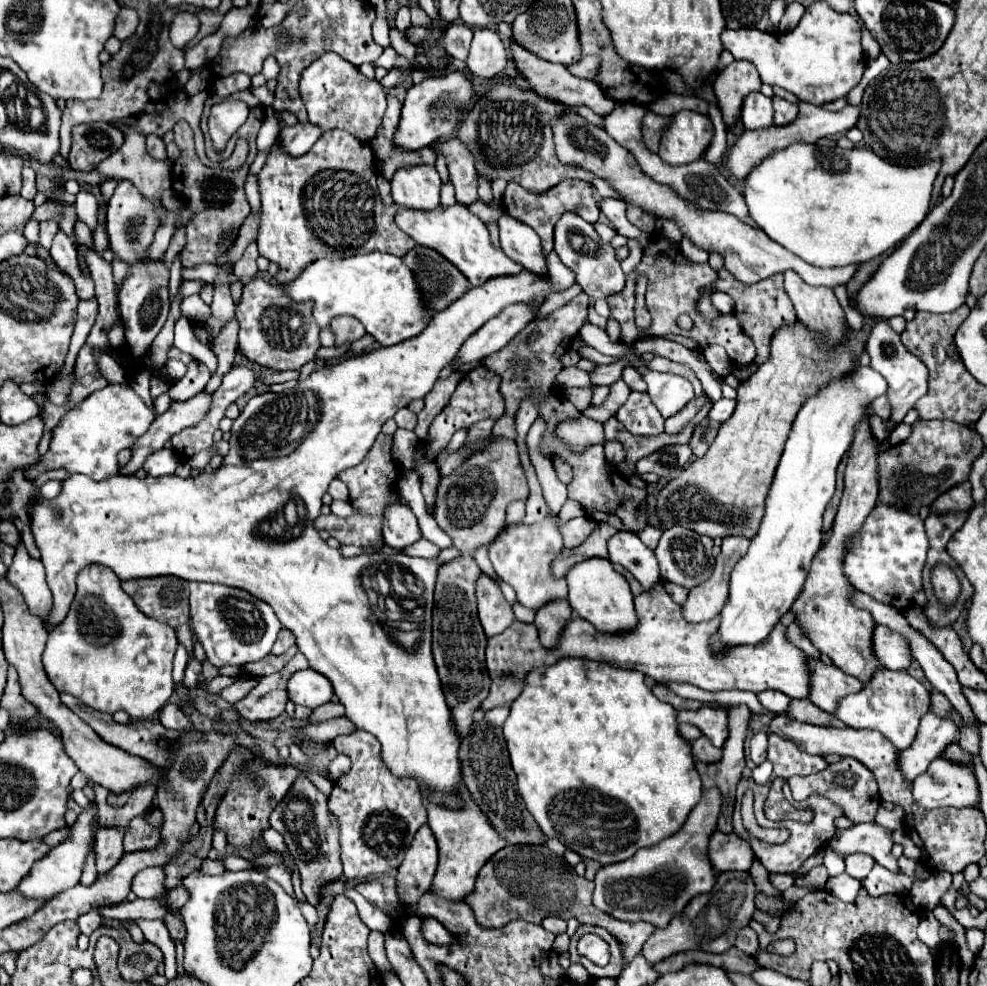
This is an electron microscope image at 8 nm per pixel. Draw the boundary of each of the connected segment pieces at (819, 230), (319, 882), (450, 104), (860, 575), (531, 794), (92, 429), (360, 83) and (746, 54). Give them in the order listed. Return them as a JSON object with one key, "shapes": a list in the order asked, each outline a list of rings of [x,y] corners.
{"shapes":[[[[794,143],[782,151],[776,151],[774,155],[766,157],[758,167],[752,169],[752,173],[746,177],[746,185],[744,185],[744,199],[746,205],[750,209],[750,217],[758,223],[758,227],[776,243],[780,243],[782,247],[786,247],[788,251],[792,251],[794,255],[798,255],[800,259],[804,259],[810,265],[816,267],[842,267],[842,265],[850,265],[850,263],[864,263],[870,261],[882,253],[886,253],[888,249],[896,247],[898,243],[902,243],[928,215],[928,207],[930,207],[930,191],[934,185],[934,179],[938,175],[940,169],[940,161],[928,161],[926,165],[918,165],[918,167],[896,167],[890,165],[888,161],[880,159],[874,151],[864,149],[864,147],[854,147],[850,151],[840,149],[840,147],[816,147],[816,145],[806,145],[806,143]]],[[[298,775],[290,793],[286,793],[284,801],[278,803],[272,811],[270,825],[284,837],[302,877],[302,891],[310,905],[318,907],[322,887],[338,881],[342,877],[342,863],[340,863],[340,827],[334,821],[334,815],[326,807],[326,795],[310,783],[308,777]]],[[[460,71],[440,77],[426,77],[422,83],[412,85],[402,105],[400,123],[394,133],[394,147],[402,151],[418,151],[422,147],[428,147],[436,139],[454,133],[462,125],[462,119],[466,117],[466,107],[472,103],[472,97],[472,81],[468,81],[466,75]]],[[[876,503],[864,525],[848,539],[842,569],[846,579],[858,589],[892,607],[912,605],[914,593],[922,589],[922,569],[928,551],[924,521],[918,515],[898,511],[892,505]]],[[[564,657],[550,667],[534,669],[526,677],[524,687],[526,689],[522,691],[522,695],[512,703],[510,717],[504,723],[504,737],[508,743],[512,769],[518,777],[518,791],[520,791],[528,811],[532,813],[532,817],[536,819],[536,823],[540,825],[540,829],[546,837],[562,841],[566,845],[566,849],[578,853],[582,859],[592,859],[592,861],[598,861],[600,865],[610,865],[610,863],[620,863],[620,861],[634,857],[638,849],[650,847],[650,845],[670,837],[674,831],[678,831],[682,827],[688,813],[694,809],[694,805],[702,797],[702,783],[700,783],[700,775],[694,767],[694,755],[690,749],[690,741],[682,739],[678,733],[676,709],[654,697],[654,693],[646,685],[646,675],[642,675],[636,669],[614,669],[614,667],[610,667],[606,663],[598,663],[598,661],[594,665],[588,659]]],[[[108,385],[100,391],[94,391],[90,397],[80,401],[62,421],[56,425],[52,433],[50,451],[42,455],[40,463],[32,465],[26,471],[28,479],[48,471],[48,469],[66,469],[70,475],[84,473],[94,481],[102,481],[118,473],[118,451],[130,449],[134,441],[148,431],[156,413],[146,407],[140,395],[128,385]]],[[[324,53],[318,61],[304,69],[300,95],[308,109],[308,121],[312,125],[318,125],[322,131],[348,131],[350,135],[366,143],[374,139],[386,111],[386,91],[382,89],[382,85],[376,79],[368,81],[356,67],[336,53]]],[[[814,1],[806,7],[800,23],[790,33],[780,33],[778,39],[758,29],[726,29],[722,43],[734,59],[754,63],[762,83],[782,87],[812,105],[824,105],[848,95],[860,83],[866,67],[860,45],[860,23],[848,13],[836,13],[824,1]]]]}

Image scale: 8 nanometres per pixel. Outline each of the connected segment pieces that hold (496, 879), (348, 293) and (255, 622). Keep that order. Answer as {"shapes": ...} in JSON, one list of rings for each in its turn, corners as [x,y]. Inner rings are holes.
{"shapes":[[[[506,845],[496,855],[488,859],[476,879],[476,889],[464,899],[474,915],[476,921],[484,927],[502,927],[510,921],[522,919],[528,923],[540,925],[544,917],[560,917],[560,919],[578,919],[580,925],[598,925],[612,933],[622,945],[622,961],[624,967],[640,953],[642,945],[654,933],[650,923],[626,923],[602,913],[592,905],[592,891],[594,883],[578,877],[574,869],[558,857],[548,847],[542,845]]],[[[380,251],[338,261],[318,259],[308,265],[298,279],[282,285],[282,289],[294,301],[312,301],[314,319],[322,329],[328,327],[336,315],[352,315],[360,319],[368,335],[384,347],[416,337],[436,315],[436,311],[422,301],[422,293],[410,267],[404,265],[400,257]]],[[[200,581],[190,583],[190,621],[196,639],[204,645],[206,657],[216,669],[224,665],[240,667],[270,655],[282,629],[274,609],[248,591]]]]}

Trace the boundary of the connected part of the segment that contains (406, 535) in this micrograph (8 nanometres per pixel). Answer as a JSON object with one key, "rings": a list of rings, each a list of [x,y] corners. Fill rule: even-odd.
{"rings":[[[402,503],[386,505],[382,517],[382,535],[384,543],[396,549],[404,549],[422,537],[416,515],[408,505]]]}

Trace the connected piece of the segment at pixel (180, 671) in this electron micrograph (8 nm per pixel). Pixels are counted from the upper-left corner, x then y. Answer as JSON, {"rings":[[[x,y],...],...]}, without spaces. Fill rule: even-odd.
{"rings":[[[180,645],[178,651],[176,651],[176,657],[174,657],[174,687],[182,681],[186,663],[188,663],[188,653],[186,653],[186,649]]]}

